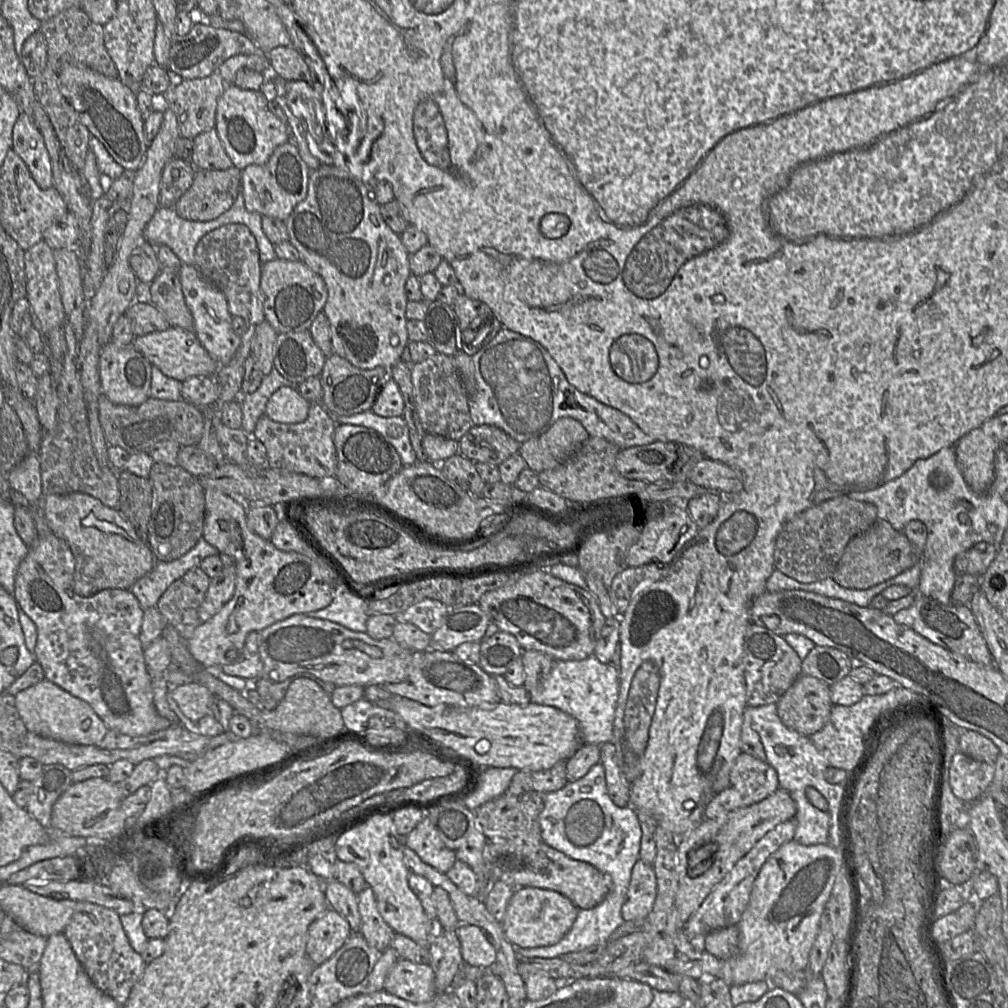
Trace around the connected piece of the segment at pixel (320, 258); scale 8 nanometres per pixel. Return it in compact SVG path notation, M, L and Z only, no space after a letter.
M321 165L317 169L310 170L307 195L295 206L285 222L289 234L289 241L298 250L300 260L312 271L321 276L326 284L328 295L322 311L329 320L331 343L334 353L345 358L360 369L373 369L378 366L390 369L401 359L401 355L409 342L406 327L408 319L405 315L406 306L409 300L405 292L405 284L408 277L411 275L409 267L410 255L402 244L400 235L396 234L384 221L380 211L381 205L375 201L372 195L373 190L374 188L371 187L370 195L369 187L361 178L355 176L347 169L333 165Z

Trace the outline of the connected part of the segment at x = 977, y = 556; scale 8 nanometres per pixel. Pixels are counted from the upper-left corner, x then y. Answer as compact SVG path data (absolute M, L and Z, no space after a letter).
M980 542L969 550L958 554L953 562L956 576L964 574L981 576L995 559L997 547L993 544Z

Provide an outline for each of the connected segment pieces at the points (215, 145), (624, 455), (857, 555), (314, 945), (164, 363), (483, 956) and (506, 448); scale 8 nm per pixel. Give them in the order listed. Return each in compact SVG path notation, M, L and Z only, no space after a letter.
M215 127L193 138L191 163L197 170L226 170L233 167Z
M655 441L621 449L615 462L616 470L630 480L674 482L672 467L677 460L678 447L674 442Z
M877 519L868 530L849 541L831 577L844 588L864 590L899 575L921 563L921 559L921 551L914 549L903 532Z
M328 908L309 926L307 957L316 966L323 964L344 945L351 933L348 921L334 909Z
M170 326L164 331L155 331L142 336L135 336L132 346L153 366L166 376L179 382L194 376L214 376L219 364L205 350L193 330Z
M459 924L456 932L464 963L483 968L493 966L496 961L496 950L477 926Z
M492 425L473 426L460 440L458 454L474 463L499 466L518 453L521 443L502 429Z

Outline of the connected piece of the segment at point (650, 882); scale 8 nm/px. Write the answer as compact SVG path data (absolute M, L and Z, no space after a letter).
M639 859L632 869L626 900L621 908L624 921L643 922L657 895L657 879L653 867Z

